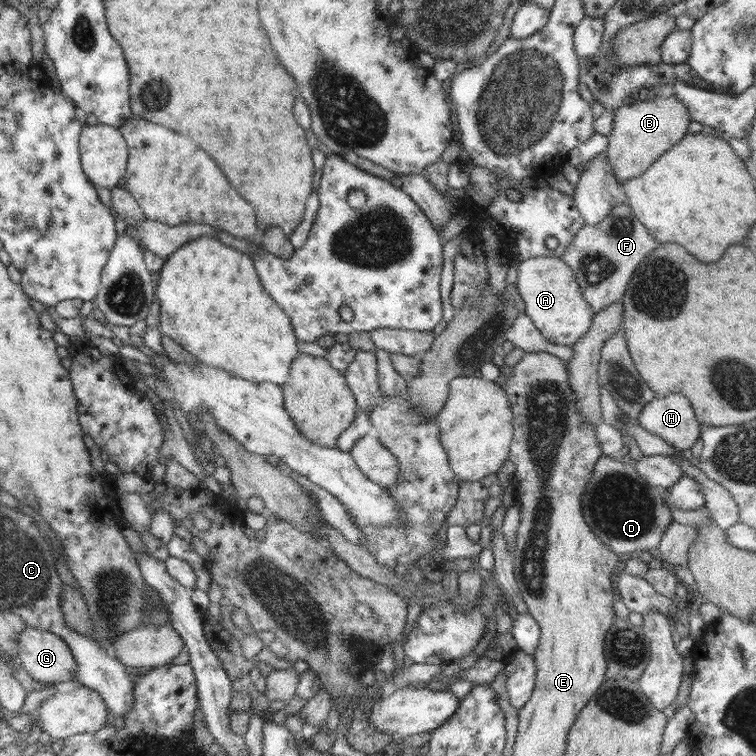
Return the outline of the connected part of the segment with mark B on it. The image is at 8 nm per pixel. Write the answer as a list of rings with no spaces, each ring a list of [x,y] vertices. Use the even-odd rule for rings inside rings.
[[[669,92],[656,95],[647,101],[636,101],[614,111],[613,127],[608,136],[608,149],[604,153],[615,177],[622,184],[637,177],[688,133],[691,117],[687,108]]]

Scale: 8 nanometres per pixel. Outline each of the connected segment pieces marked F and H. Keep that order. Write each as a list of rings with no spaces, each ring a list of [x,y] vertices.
[[[625,203],[612,208],[598,224],[585,224],[560,257],[572,269],[580,292],[597,313],[622,298],[638,265],[657,248],[658,241]]]
[[[681,394],[652,399],[644,405],[636,422],[685,453],[694,446],[702,428],[688,398]]]

